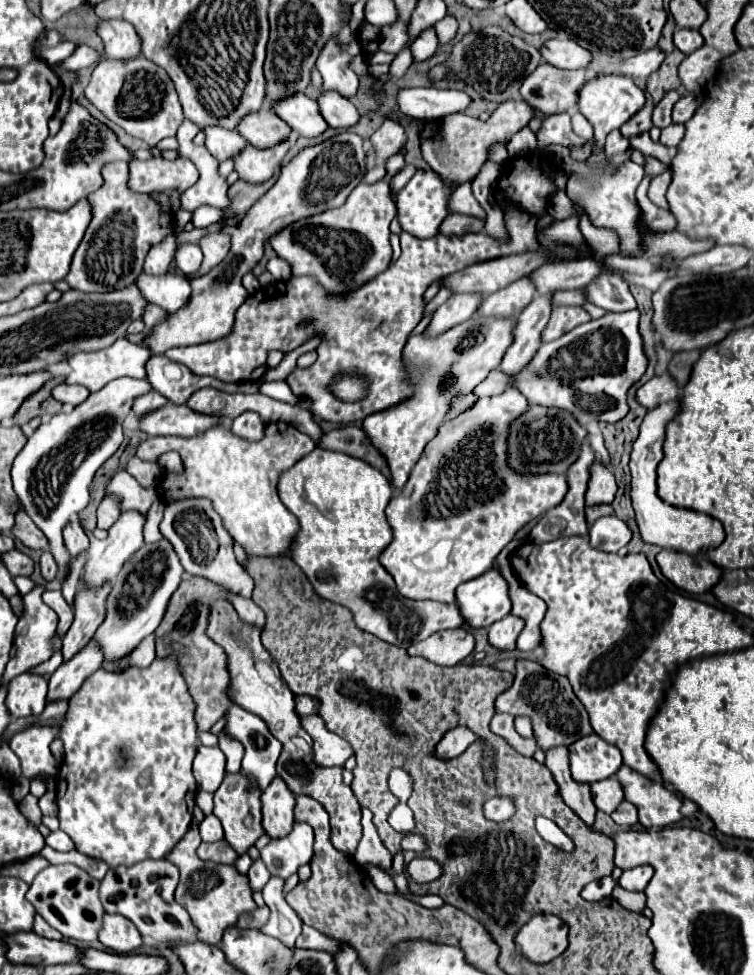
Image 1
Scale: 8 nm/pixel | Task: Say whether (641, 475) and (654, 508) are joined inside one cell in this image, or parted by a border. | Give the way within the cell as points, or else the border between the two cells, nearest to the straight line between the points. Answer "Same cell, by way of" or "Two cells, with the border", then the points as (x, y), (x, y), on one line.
Same cell, by way of (646, 492)

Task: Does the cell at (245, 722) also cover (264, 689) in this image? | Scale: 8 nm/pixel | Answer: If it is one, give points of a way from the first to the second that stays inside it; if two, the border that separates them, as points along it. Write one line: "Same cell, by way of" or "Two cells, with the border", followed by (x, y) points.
Two cells, with the border (233, 704), (239, 705), (241, 708), (246, 709), (246, 711), (263, 719), (270, 733), (282, 744), (282, 752), (276, 763), (277, 776)

